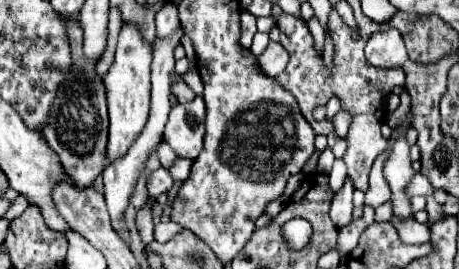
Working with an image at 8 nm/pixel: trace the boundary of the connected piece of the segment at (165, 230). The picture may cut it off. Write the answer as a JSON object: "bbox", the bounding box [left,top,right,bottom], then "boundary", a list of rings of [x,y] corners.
{"bbox":[155,222,181,242],"boundary":[[[161,222],[161,224],[155,226],[155,240],[157,240],[157,242],[167,242],[167,240],[171,240],[179,230],[181,230],[181,226],[175,224],[175,222],[167,222],[167,224]]]}

